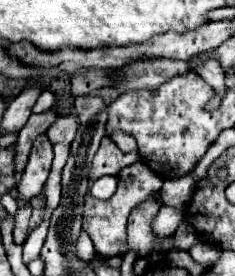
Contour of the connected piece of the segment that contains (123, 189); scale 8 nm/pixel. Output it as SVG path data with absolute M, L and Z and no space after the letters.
M142 161L122 169L116 175L116 179L118 179L118 191L112 195L112 199L98 201L98 199L92 199L90 195L86 197L86 233L94 239L96 251L104 257L116 257L126 252L126 229L130 211L138 203L142 203L148 195L162 189L162 179L158 175L154 175Z

